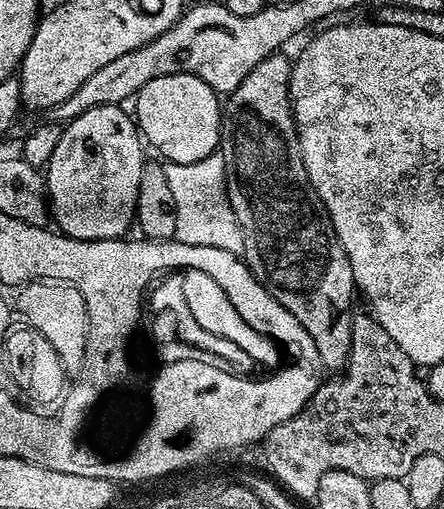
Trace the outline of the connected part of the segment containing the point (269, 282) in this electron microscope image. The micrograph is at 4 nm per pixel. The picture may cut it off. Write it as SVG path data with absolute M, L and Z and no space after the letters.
M277 52L262 60L234 92L227 95L222 106L220 120L220 145L218 153L225 160L229 202L240 225L245 244L243 259L266 292L306 328L314 348L318 348L321 367L328 372L343 370L348 362L348 352L352 343L351 313L344 314L352 306L352 294L356 281L350 268L350 260L336 239L330 216L322 200L314 192L306 176L306 168L300 159L296 141L296 124L292 120L292 101L288 95L288 85L292 75L292 62Z

